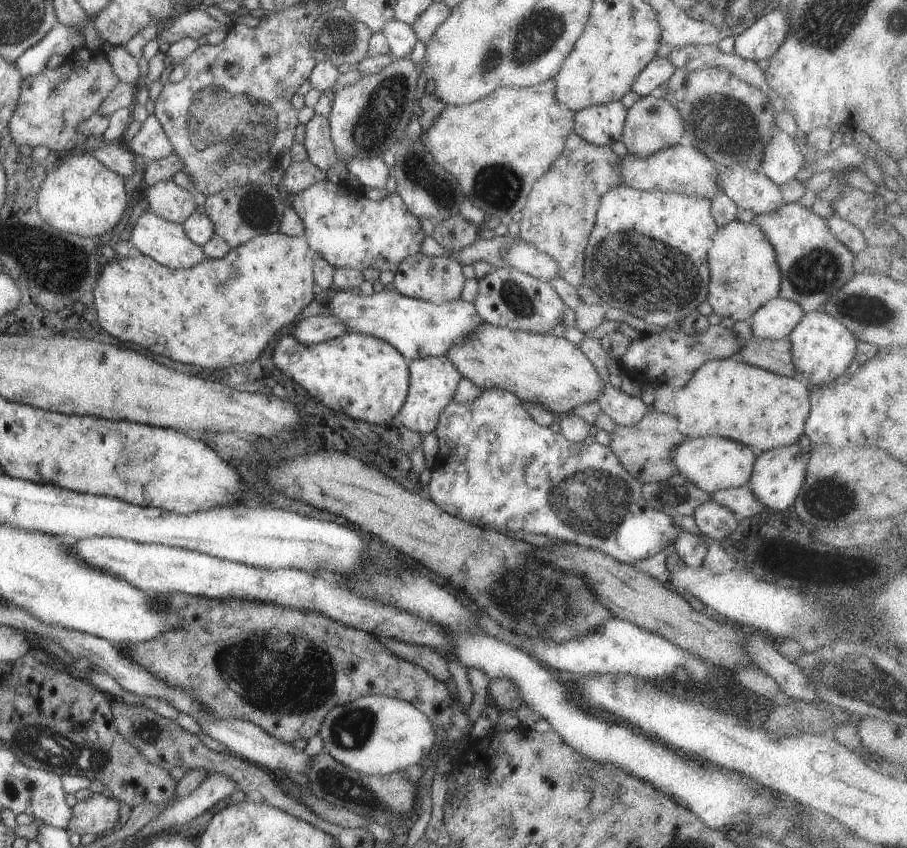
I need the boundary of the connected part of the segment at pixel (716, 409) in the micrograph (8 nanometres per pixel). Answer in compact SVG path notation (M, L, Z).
M735 358L712 359L690 374L686 384L676 392L674 416L678 419L678 430L688 439L708 435L724 437L748 445L759 455L776 447L798 443L805 433L811 411L811 389L794 377L779 375Z

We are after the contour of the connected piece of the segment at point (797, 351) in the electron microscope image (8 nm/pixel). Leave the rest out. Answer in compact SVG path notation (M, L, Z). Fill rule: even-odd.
M822 310L805 313L788 338L795 369L814 387L834 384L854 360L858 344L851 330Z

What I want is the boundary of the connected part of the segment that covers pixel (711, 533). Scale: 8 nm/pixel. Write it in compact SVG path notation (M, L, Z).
M710 499L696 508L693 518L700 530L715 542L726 538L738 525L739 517Z

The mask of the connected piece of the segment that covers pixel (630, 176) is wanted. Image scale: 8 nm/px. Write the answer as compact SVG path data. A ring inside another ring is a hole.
M684 143L659 150L645 159L627 153L621 162L621 179L624 185L643 191L678 193L712 200L724 192L719 189L719 170L710 157Z

